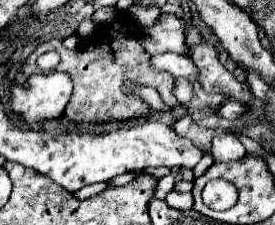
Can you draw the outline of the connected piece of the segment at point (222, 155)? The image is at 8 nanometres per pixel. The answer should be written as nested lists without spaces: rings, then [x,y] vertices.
[[[225,132],[225,134],[217,134],[213,138],[213,146],[211,146],[211,156],[215,162],[233,162],[233,160],[241,160],[241,142],[237,140],[235,134]]]

